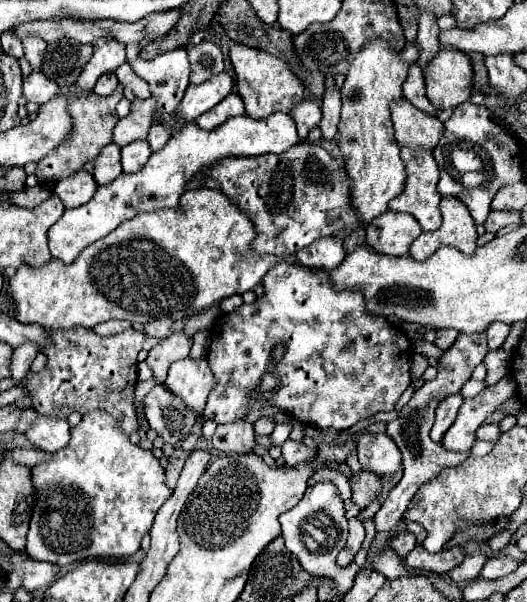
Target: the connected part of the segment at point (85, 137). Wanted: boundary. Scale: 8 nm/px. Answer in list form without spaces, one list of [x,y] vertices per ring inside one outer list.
[[[118,84],[118,88],[114,90],[112,96],[98,96],[92,90],[82,92],[78,86],[62,86],[62,88],[58,88],[56,96],[68,98],[68,114],[72,118],[72,132],[56,150],[52,150],[52,154],[44,156],[36,164],[36,178],[40,182],[48,180],[48,178],[70,176],[70,174],[78,172],[86,162],[94,162],[98,152],[112,142],[112,128],[118,122],[116,104],[122,100],[122,96],[124,96],[122,92],[124,92],[122,84]]]

